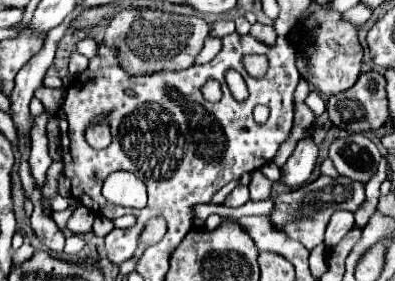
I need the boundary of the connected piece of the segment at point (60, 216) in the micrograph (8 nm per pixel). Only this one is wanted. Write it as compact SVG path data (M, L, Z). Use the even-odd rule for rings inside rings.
M72 199L72 201L70 201L70 207L68 207L66 211L62 211L62 213L52 213L52 219L56 221L56 225L58 225L60 229L64 229L64 227L66 227L68 219L72 217L72 213L76 211L76 207L78 207L78 205L80 205L80 203L78 203L76 199Z

